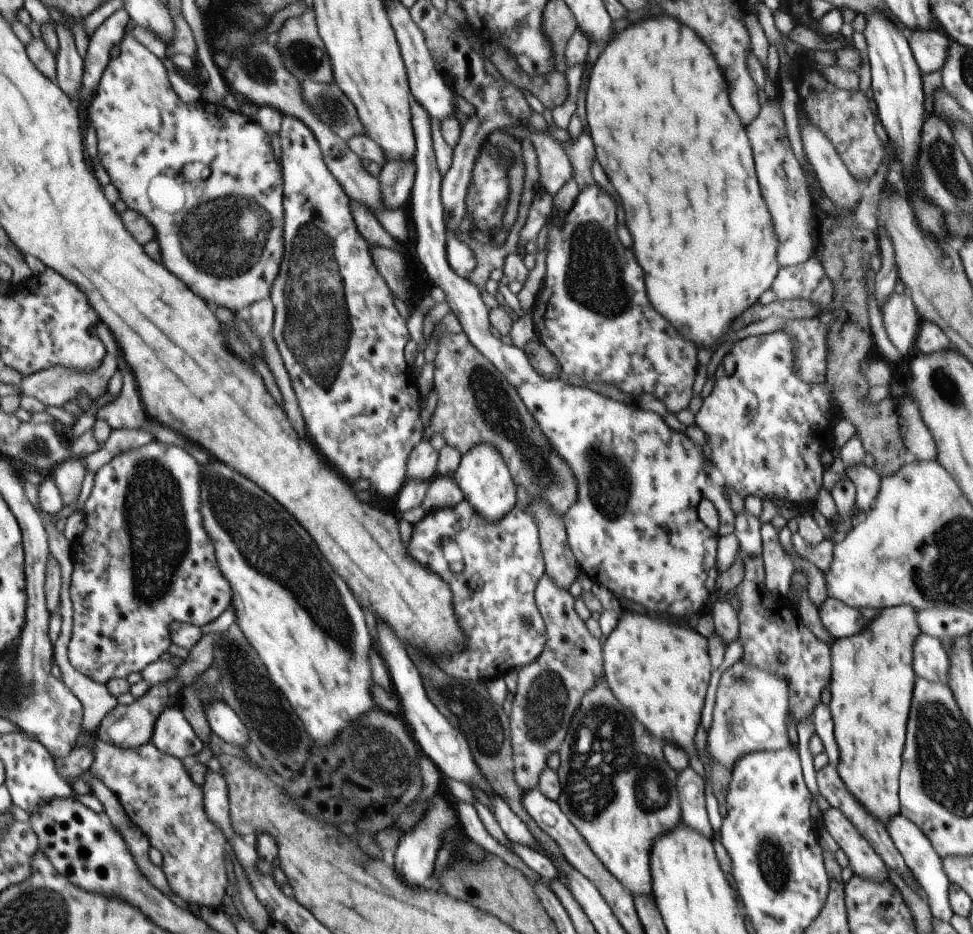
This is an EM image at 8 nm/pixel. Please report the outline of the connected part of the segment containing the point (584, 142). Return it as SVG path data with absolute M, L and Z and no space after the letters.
M589 126L583 128L582 134L573 145L568 146L567 142L559 143L564 147L570 159L579 190L581 191L586 185L594 184L595 180L592 178L591 164L595 159L595 144L593 143Z

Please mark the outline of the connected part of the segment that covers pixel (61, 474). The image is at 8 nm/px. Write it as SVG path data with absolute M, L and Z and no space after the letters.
M82 458L68 459L58 464L52 473L64 506L77 504L86 473Z

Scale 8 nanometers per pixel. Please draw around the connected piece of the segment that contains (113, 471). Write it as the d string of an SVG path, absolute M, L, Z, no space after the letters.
M152 439L142 448L132 449L127 453L116 455L108 464L100 467L94 477L90 496L82 508L85 510L87 526L76 540L74 547L73 571L69 588L73 604L73 631L68 645L69 661L76 670L89 676L96 682L107 684L113 678L127 678L130 673L139 673L148 664L157 661L172 643L169 637L172 623L188 623L198 628L214 622L231 606L232 591L230 583L217 567L214 545L204 530L200 512L200 464L192 460L182 448L162 444Z

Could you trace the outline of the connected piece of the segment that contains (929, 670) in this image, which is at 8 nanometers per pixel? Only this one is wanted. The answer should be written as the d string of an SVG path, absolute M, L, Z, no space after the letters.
M918 635L913 648L913 669L918 677L948 686L951 664L939 638Z

